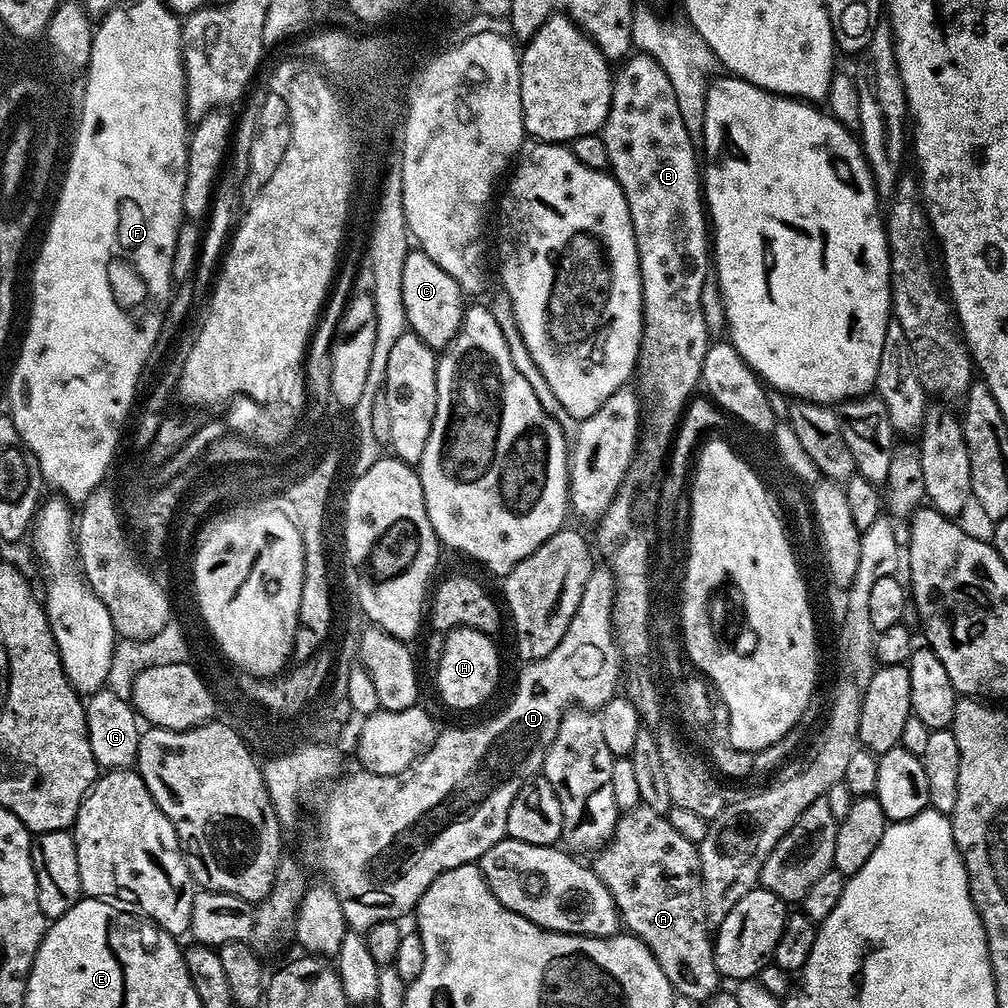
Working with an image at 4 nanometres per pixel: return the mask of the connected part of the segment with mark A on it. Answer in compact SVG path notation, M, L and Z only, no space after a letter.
M641 803L621 815L616 821L614 834L595 853L594 859L596 861L591 861L590 867L604 883L606 890L610 890L623 927L652 951L658 966L662 966L662 974L670 978L673 993L677 997L685 996L688 1000L703 1002L709 1000L715 992L721 991L722 977L712 957L714 940L710 935L700 877L699 847L678 834L665 813L650 810Z

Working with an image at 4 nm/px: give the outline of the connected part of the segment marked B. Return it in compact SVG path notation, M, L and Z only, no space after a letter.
M632 54L615 69L612 78L612 97L610 110L602 129L608 155L608 168L612 176L622 186L622 194L626 194L626 206L630 206L630 220L634 226L634 238L638 246L638 262L640 263L640 277L642 278L642 306L644 307L644 333L640 339L640 358L638 361L638 380L644 383L643 391L652 399L652 405L647 405L646 417L642 422L642 435L638 441L638 464L644 468L652 468L663 461L670 452L670 441L679 425L680 417L689 400L693 399L692 392L701 383L702 362L706 358L706 350L710 337L706 330L706 318L700 309L702 302L702 286L710 279L710 221L706 215L706 205L702 195L702 168L698 163L698 148L694 145L694 138L688 132L686 122L682 122L682 113L678 110L678 98L674 98L674 86L670 86L670 78L666 78L666 70L658 66L653 56Z

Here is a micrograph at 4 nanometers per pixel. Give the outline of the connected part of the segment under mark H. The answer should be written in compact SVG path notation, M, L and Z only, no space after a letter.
M456 628L443 637L440 665L436 668L436 688L452 708L476 708L492 696L500 680L500 652L491 635L473 628Z

